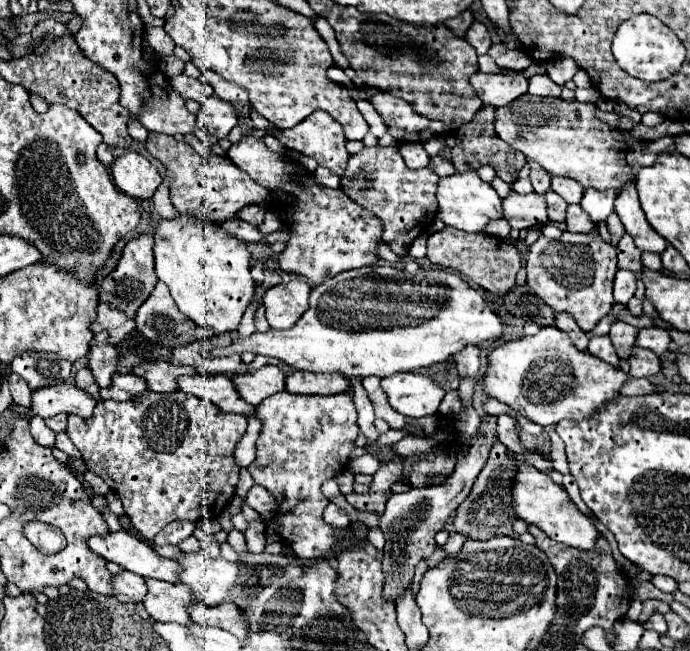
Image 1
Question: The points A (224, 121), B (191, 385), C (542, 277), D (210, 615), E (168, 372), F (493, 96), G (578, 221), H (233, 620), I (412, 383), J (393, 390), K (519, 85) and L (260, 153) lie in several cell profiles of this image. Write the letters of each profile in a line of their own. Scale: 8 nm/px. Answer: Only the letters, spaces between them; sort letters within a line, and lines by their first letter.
A
B
C
D H
E
F K
G
I J
L

